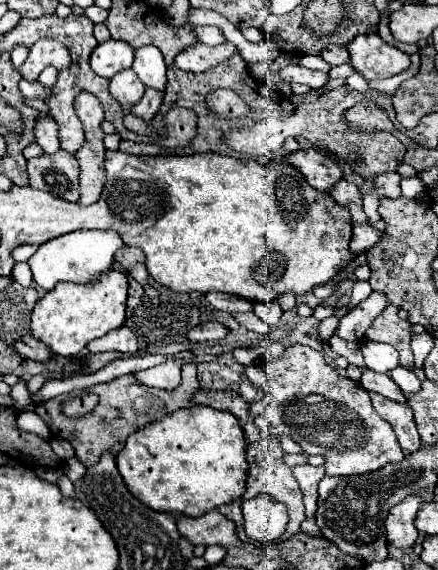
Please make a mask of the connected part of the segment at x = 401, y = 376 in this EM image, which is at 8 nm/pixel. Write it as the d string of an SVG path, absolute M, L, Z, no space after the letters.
M394 368L392 372L390 372L390 378L400 386L400 390L402 392L406 392L406 394L410 394L410 392L418 392L418 388L420 388L420 380L416 378L416 374L412 372L412 370L406 370L406 368Z

